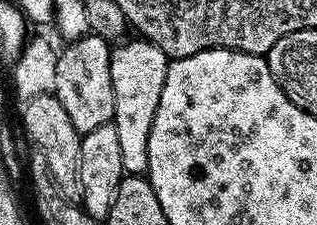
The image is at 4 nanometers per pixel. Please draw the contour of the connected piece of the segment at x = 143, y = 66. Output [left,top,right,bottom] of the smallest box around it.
[110,37,168,175]

